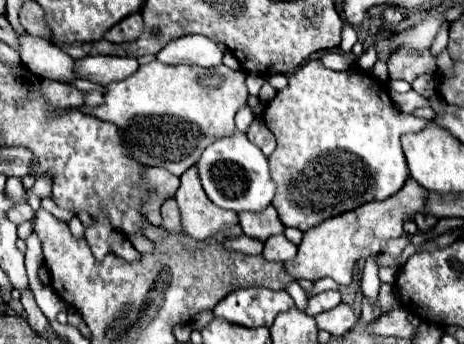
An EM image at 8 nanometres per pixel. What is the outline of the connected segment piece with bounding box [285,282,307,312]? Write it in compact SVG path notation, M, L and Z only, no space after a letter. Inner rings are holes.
M293 282L293 284L289 284L289 288L285 288L287 292L289 292L289 296L295 300L295 306L301 310L301 312L305 312L305 290L297 284L297 282Z

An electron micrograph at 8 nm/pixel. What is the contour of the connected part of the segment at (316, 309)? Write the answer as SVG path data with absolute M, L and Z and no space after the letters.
M321 292L321 294L309 298L307 314L309 316L317 316L317 314L321 314L325 310L335 308L337 304L341 304L341 294L339 292Z

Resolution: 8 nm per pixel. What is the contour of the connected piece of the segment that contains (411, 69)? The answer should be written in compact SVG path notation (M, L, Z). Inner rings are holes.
M399 48L387 60L389 64L389 78L391 80L405 80L413 84L419 74L433 74L437 70L437 58L431 54L431 48L421 52L411 52L407 48Z

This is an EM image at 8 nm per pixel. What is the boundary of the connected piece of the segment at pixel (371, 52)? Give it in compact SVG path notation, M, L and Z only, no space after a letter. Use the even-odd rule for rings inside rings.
M376 41L359 57L358 65L362 70L370 71L377 61L377 53L375 50Z

